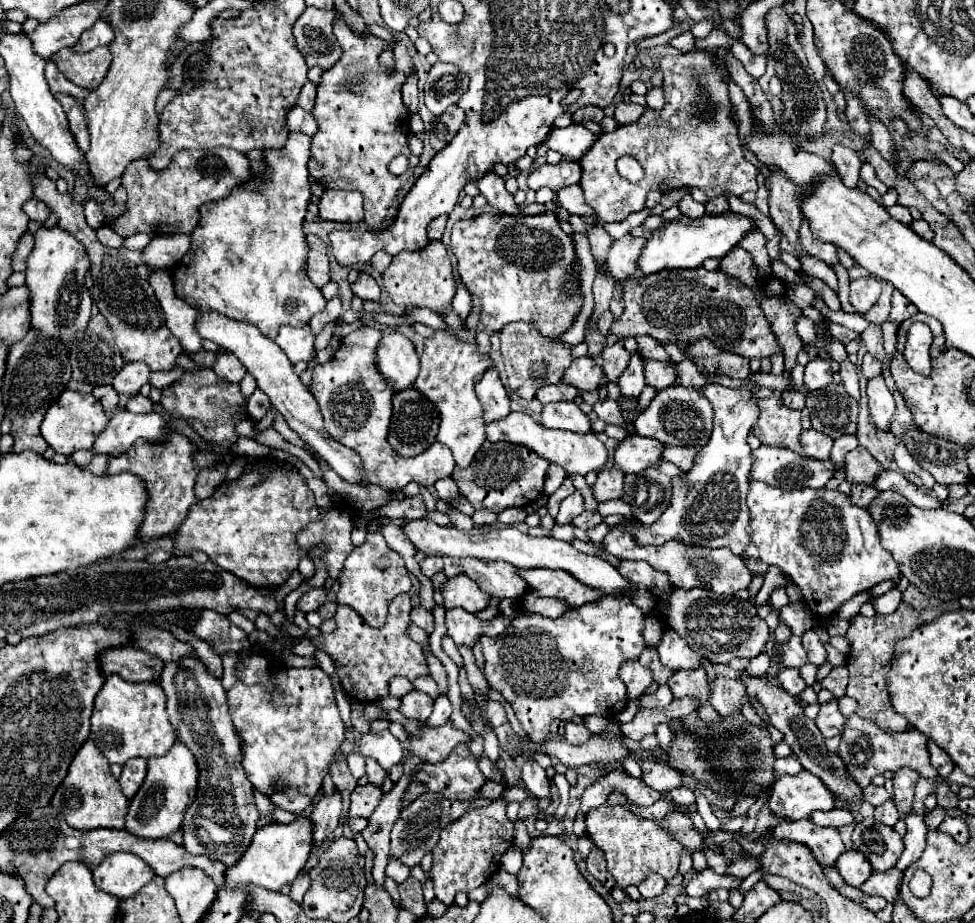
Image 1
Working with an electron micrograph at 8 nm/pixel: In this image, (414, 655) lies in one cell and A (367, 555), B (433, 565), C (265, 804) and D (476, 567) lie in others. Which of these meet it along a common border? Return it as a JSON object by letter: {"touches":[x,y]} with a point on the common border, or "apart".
{"A":{"touches":[364,619]},"B":"apart","C":"apart","D":"apart"}

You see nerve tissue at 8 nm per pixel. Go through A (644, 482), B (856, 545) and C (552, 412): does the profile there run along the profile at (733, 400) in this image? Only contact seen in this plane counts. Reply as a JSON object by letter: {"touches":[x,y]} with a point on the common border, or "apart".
{"A":{"touches":[668,504]},"B":{"touches":[748,512]},"C":"apart"}

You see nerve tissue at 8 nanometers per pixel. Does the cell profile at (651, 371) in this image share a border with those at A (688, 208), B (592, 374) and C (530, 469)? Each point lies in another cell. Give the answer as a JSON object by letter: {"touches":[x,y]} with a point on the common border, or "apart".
{"A":"apart","B":"apart","C":"apart"}

